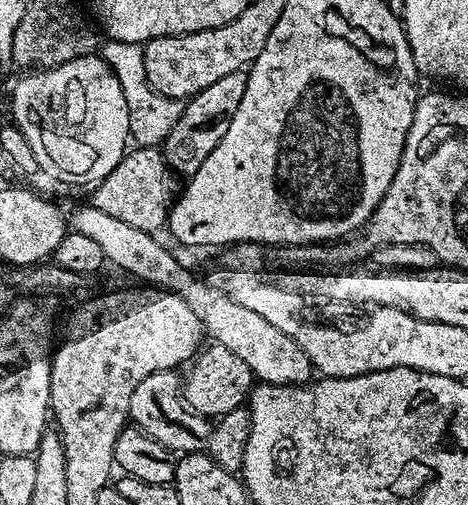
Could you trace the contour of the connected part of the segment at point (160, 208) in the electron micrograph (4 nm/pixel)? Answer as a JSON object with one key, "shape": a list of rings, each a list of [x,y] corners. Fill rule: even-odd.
{"shape":[[[135,148],[124,152],[121,162],[104,180],[94,185],[89,204],[103,210],[112,218],[133,226],[136,230],[153,233],[164,227],[169,220],[169,199],[167,200],[167,176],[169,169],[162,151],[155,148]]]}

